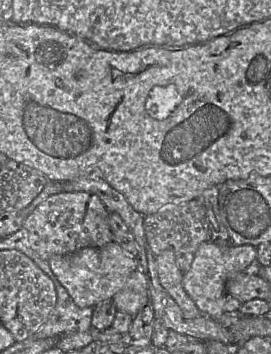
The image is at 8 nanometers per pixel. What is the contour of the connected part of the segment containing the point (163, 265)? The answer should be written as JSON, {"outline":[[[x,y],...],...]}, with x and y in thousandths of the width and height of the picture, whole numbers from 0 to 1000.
{"outline":[[[613,703],[576,723],[576,757],[594,808],[664,867],[683,898],[716,901],[742,881],[675,814],[679,771],[657,757],[646,715]]]}

